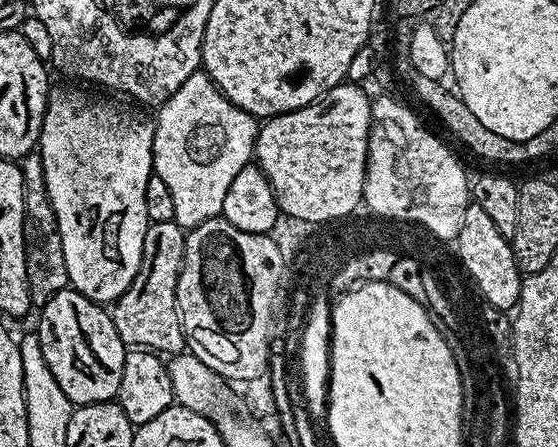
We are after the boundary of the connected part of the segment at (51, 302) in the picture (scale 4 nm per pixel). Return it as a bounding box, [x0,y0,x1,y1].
[36,287,128,406]

